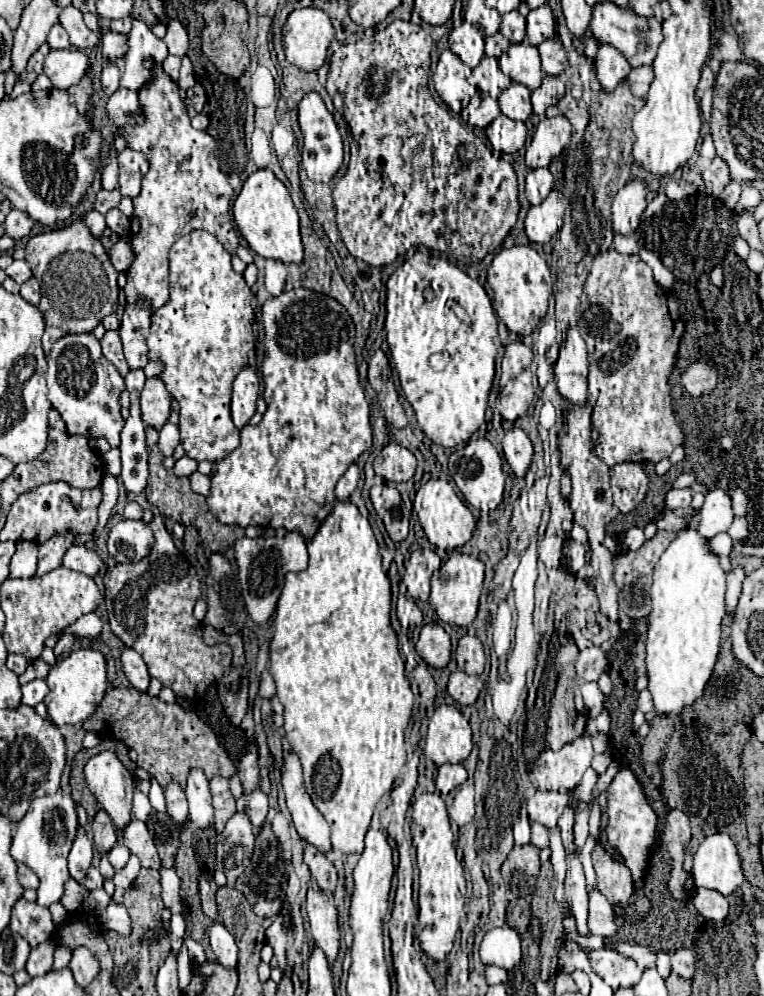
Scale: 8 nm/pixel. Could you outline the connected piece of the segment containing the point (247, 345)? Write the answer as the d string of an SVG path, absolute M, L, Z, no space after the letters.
M194 230L174 242L170 248L170 300L152 316L148 360L160 360L164 364L160 380L180 404L180 440L186 456L194 460L222 460L240 444L240 432L230 418L230 396L232 382L238 372L250 364L248 354L256 344L252 332L254 310L248 300L252 300L252 290L244 282L244 276L234 272L230 254L210 232Z

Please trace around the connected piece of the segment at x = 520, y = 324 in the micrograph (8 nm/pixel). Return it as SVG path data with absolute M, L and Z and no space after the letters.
M532 246L502 248L494 256L488 268L488 284L494 290L494 310L510 332L526 336L538 326L540 318L548 310L550 282L552 282L550 268L545 258Z

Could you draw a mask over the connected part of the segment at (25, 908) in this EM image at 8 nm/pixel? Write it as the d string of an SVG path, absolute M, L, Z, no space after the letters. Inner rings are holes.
M20 898L12 908L10 928L18 934L22 934L32 948L36 948L40 942L46 942L54 930L50 910L38 906L36 902L26 902Z

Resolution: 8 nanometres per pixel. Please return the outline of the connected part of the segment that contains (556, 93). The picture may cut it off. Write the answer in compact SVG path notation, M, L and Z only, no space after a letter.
M544 76L540 88L532 92L532 106L534 114L542 116L548 106L554 106L564 96L564 82L560 76Z

